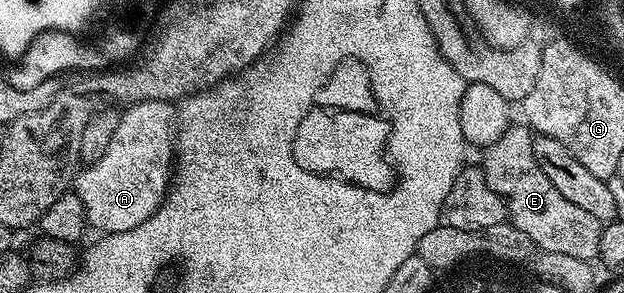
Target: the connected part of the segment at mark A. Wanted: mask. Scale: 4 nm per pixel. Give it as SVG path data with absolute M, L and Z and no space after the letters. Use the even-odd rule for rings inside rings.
M157 99L143 103L131 103L121 112L116 133L112 133L112 141L108 141L108 149L102 157L89 165L83 166L73 180L73 190L80 197L86 210L86 222L98 233L111 235L124 233L128 229L136 229L162 204L166 192L170 190L172 168L176 158L176 143L172 138L172 124L176 119L176 107L173 102Z

